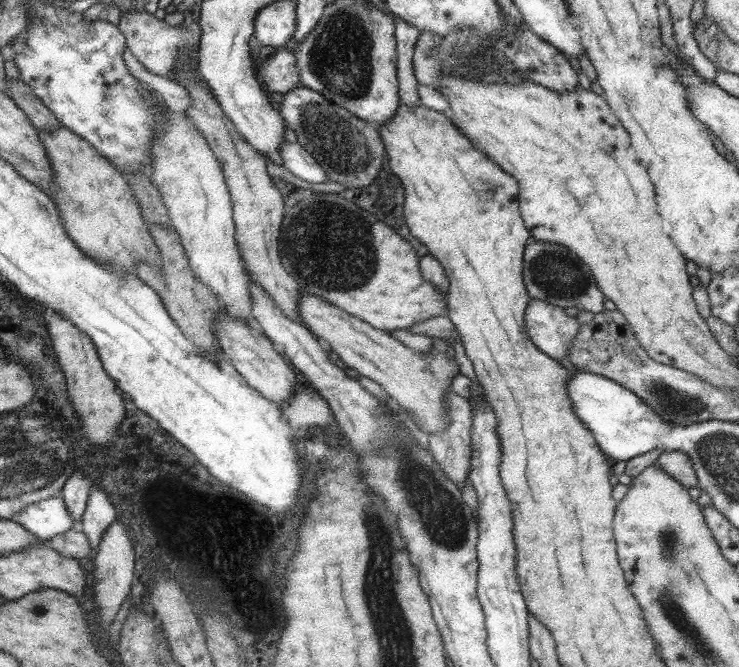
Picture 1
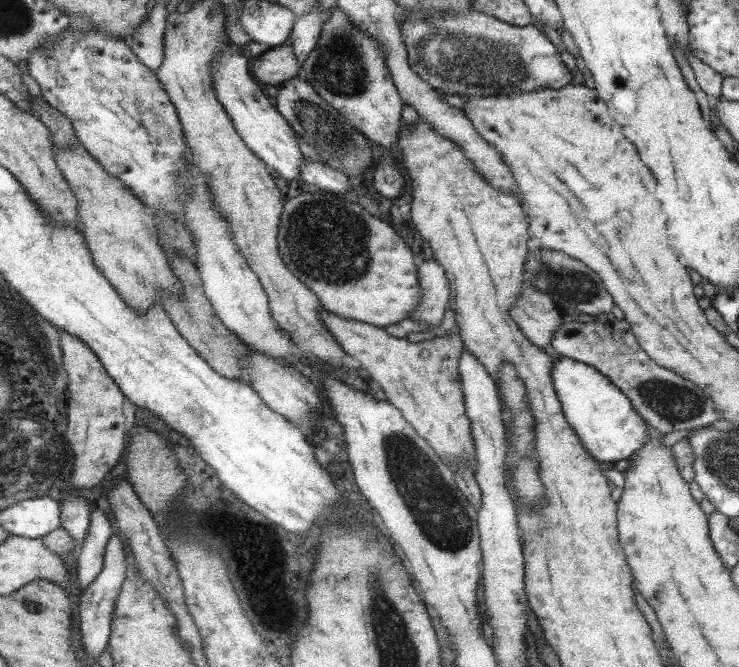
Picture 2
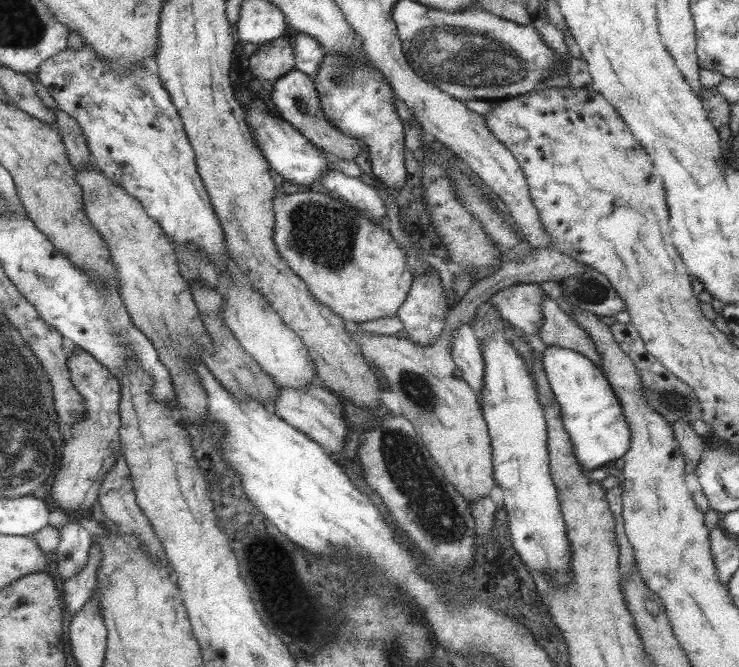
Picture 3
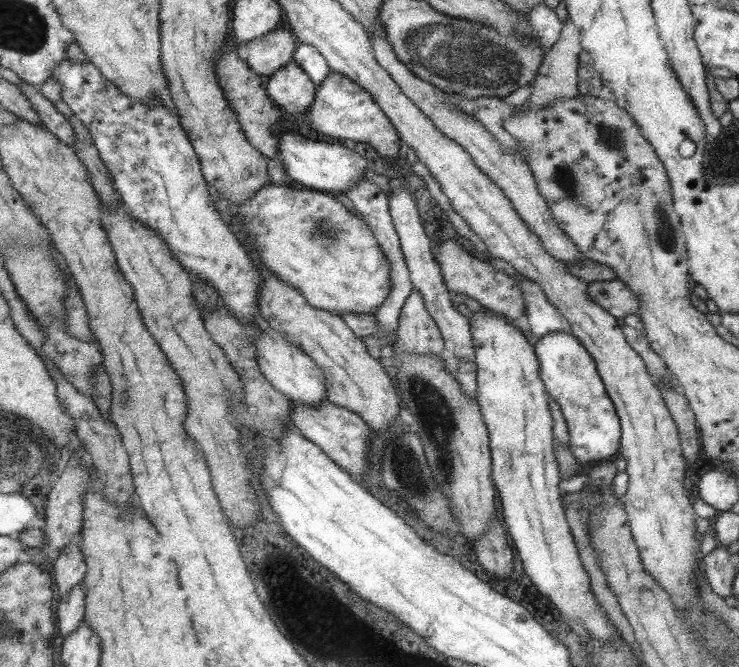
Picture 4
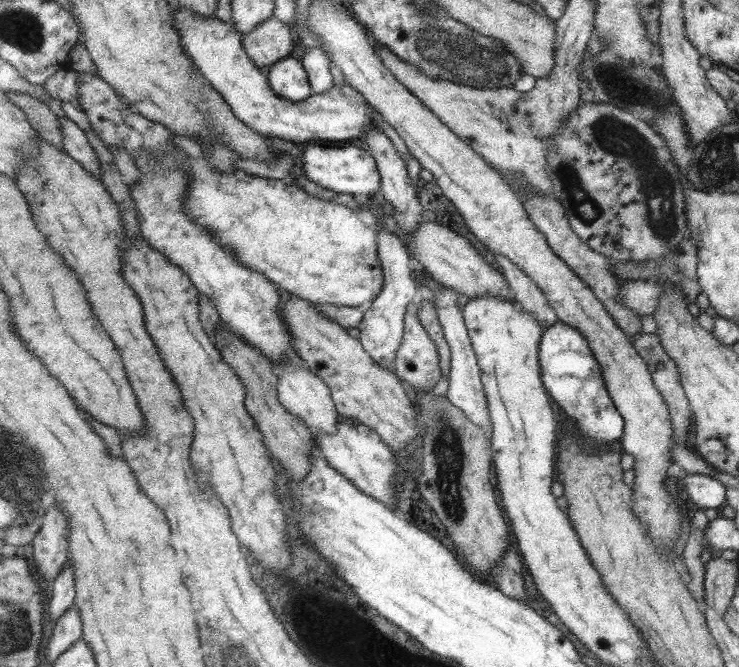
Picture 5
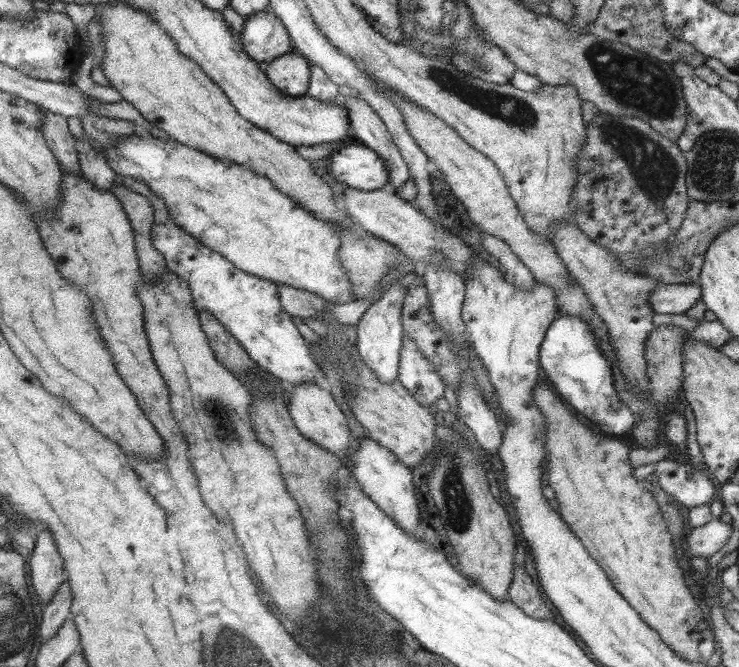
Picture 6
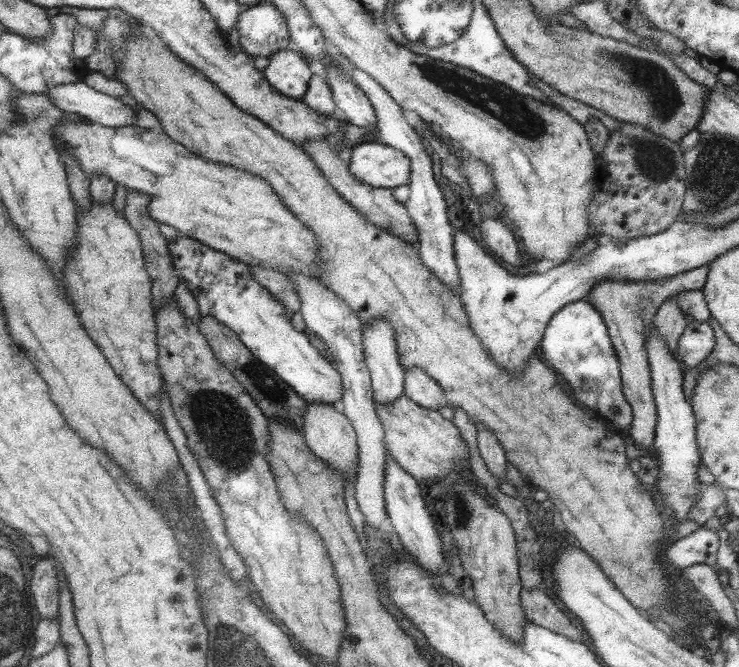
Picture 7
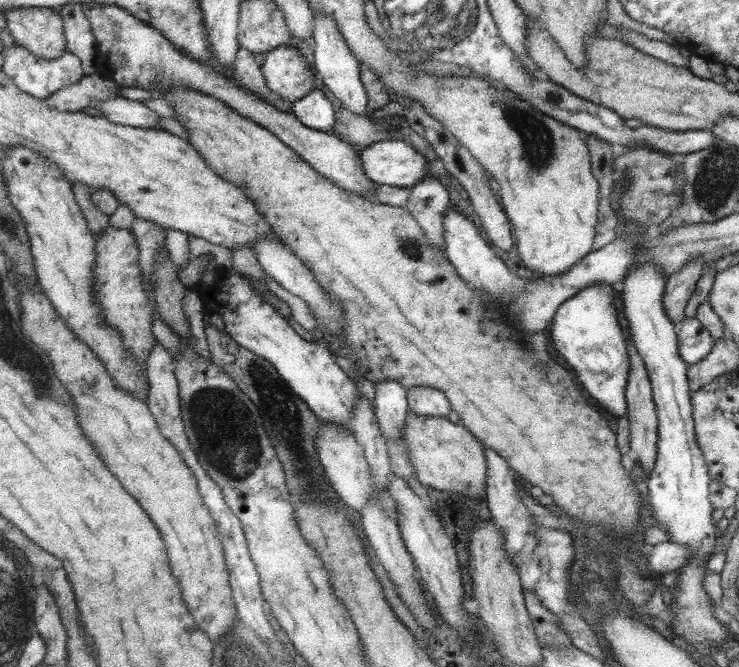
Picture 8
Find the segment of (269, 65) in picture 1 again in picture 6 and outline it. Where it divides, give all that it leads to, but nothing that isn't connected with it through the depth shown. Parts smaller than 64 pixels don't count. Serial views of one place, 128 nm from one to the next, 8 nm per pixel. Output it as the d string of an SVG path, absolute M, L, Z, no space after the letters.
M255 12L254 15L244 18L245 23L242 25L242 30L238 33L238 40L241 42L242 48L247 52L253 60L258 62L270 63L278 56L285 55L289 50L289 38L287 32L283 28L283 23L271 12Z

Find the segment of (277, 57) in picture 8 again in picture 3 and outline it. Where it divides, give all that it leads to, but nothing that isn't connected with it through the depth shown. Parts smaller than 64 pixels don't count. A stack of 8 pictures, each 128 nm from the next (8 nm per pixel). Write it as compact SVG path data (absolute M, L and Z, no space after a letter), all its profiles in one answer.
M294 68L275 79L271 89L271 102L284 122L287 122L293 129L297 129L307 140L311 141L311 144L323 152L329 152L339 159L353 161L359 152L360 140L345 136L326 120L318 96L315 80Z

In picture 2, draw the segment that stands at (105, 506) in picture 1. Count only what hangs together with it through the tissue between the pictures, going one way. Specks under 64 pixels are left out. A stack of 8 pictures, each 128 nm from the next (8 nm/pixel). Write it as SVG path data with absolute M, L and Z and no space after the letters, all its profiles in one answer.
M99 508L90 510L89 524L77 551L75 564L75 583L79 586L80 594L99 574L109 536L111 536L111 524L103 510Z

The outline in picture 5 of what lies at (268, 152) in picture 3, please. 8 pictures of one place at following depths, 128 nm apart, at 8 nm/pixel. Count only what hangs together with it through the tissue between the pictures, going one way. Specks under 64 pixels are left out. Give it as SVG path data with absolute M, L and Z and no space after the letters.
M321 145L303 146L301 161L302 171L311 182L317 183L327 190L333 190L343 196L351 194L356 199L362 199L367 194L373 194L379 189L379 173L374 158L357 146L330 147Z

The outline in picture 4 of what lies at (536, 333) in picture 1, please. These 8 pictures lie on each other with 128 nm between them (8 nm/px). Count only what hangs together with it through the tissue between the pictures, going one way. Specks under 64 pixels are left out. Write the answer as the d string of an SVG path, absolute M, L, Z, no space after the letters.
M456 240L439 241L435 245L434 253L434 260L439 266L443 284L451 294L463 293L476 300L485 309L507 318L518 320L524 318L525 304L523 304L523 294L519 290L519 284L504 271L497 271L489 263L471 256Z

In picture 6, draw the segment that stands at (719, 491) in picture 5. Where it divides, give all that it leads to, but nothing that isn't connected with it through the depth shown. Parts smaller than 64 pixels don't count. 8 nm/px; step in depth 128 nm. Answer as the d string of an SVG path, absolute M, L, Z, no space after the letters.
M660 460L653 476L657 477L656 485L663 492L688 508L711 504L716 489L719 489L708 475L677 460Z

